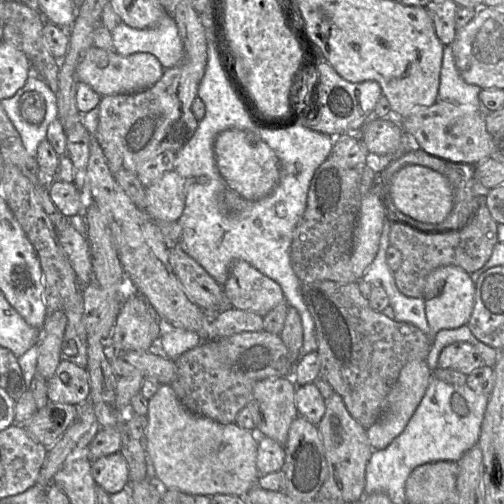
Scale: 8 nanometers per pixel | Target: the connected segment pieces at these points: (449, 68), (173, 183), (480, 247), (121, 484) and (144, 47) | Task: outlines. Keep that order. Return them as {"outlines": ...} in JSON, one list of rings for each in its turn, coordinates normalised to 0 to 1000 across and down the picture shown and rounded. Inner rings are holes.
{"outlines":[[[[881,89],[869,198],[952,210],[952,181],[950,171],[921,161],[903,129],[895,89]]],[[[329,339],[312,359],[288,371],[286,419],[304,437],[353,438],[367,411],[367,363],[365,355],[347,339]]],[[[956,405],[919,452],[899,452],[869,466],[837,464],[802,444],[780,442],[772,480],[798,504],[798,524],[780,540],[788,571],[808,589],[839,591],[845,554],[865,532],[909,528],[935,544],[960,528],[988,480],[986,442]]],[[[238,897],[185,911],[181,940],[190,960],[216,982],[256,962],[256,931]]],[[[327,28],[306,52],[272,58],[238,44],[220,60],[228,103],[256,111],[272,103],[306,109],[325,137],[355,129],[365,95],[343,34]]]]}

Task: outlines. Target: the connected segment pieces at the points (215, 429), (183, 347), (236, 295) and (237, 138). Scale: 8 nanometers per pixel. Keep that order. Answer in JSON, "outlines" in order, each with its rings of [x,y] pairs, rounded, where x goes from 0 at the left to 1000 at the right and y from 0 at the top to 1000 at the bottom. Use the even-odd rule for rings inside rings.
{"outlines":[[[[319,762],[312,778],[294,794],[292,843],[284,879],[292,909],[300,915],[312,958],[321,970],[347,970],[381,982],[456,980],[484,986],[494,972],[512,964],[518,944],[508,909],[512,867],[524,865],[512,851],[500,855],[476,849],[466,839],[440,841],[417,829],[377,817],[351,790],[333,762]]],[[[321,637],[321,661],[313,671],[308,696],[317,696],[327,708],[347,714],[365,698],[397,685],[401,673],[379,655],[345,651],[331,637]]],[[[480,514],[458,522],[440,573],[458,609],[498,617],[520,629],[567,597],[550,560]]],[[[450,256],[437,262],[425,280],[425,308],[450,367],[486,395],[514,397],[536,385],[554,361],[556,329],[548,306],[498,260]]]]}

